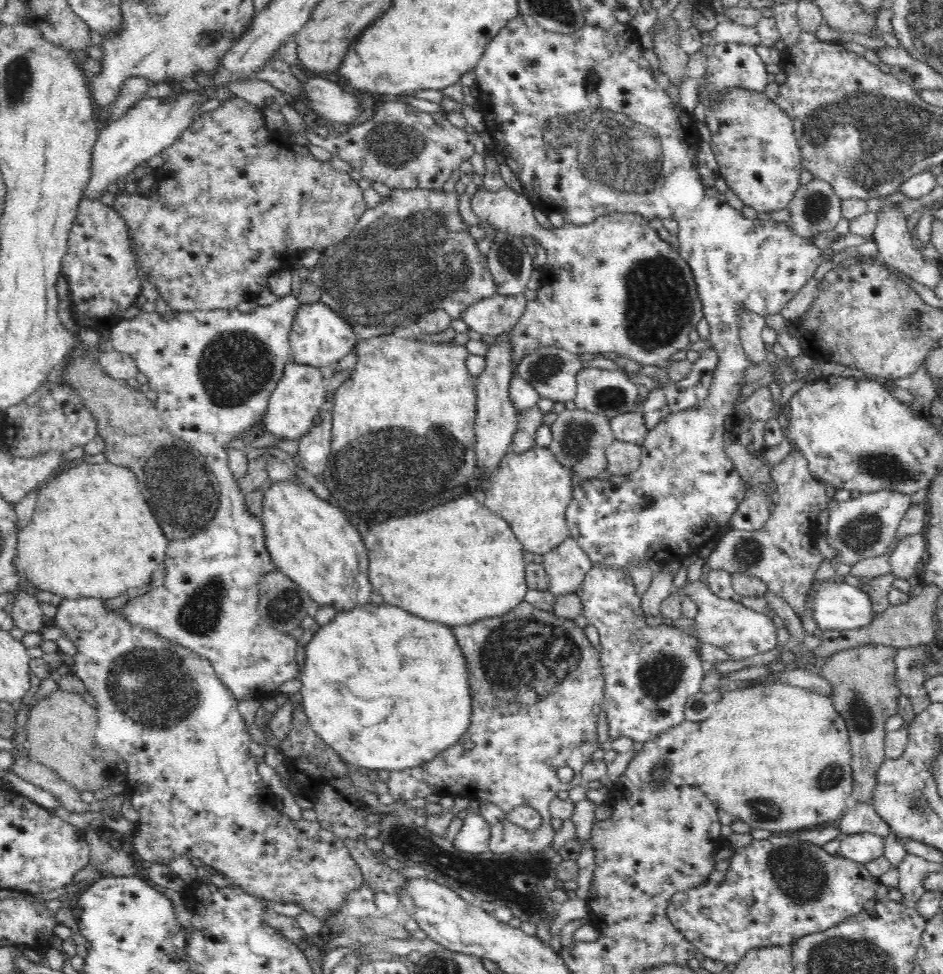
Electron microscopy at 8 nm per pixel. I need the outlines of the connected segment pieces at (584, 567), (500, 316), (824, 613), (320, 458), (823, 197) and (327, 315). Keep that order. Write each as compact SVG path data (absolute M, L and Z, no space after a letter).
M570 536L554 550L543 554L543 565L550 577L548 591L556 596L574 593L593 564L582 545Z
M523 293L516 296L494 294L490 298L471 304L459 319L482 337L497 337L518 324L526 305L527 300Z
M826 580L813 588L810 604L820 629L851 630L869 627L877 615L864 587Z
M335 394L320 408L318 412L318 416L321 417L320 423L312 427L312 430L299 440L297 459L301 467L313 476L324 475L329 464L334 397Z
M812 179L800 185L787 206L791 233L813 243L816 234L834 230L843 217L841 202L830 184L823 180Z
M314 302L301 304L298 308L290 334L290 351L295 364L325 371L328 366L339 363L347 356L358 341L354 330L337 312L321 302Z

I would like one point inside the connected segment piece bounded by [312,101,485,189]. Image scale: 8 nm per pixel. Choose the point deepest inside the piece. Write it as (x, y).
(402, 146)

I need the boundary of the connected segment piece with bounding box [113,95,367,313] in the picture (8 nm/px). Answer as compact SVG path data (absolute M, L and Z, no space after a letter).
M237 95L234 98L224 99L222 106L218 106L215 110L204 112L197 119L194 118L190 128L180 133L180 136L161 152L161 156L163 165L158 174L160 178L158 178L156 192L149 197L138 192L131 194L121 192L113 202L113 207L126 223L129 239L134 244L133 257L141 270L140 275L143 272L146 280L156 287L159 297L166 300L173 313L232 310L236 309L240 302L255 299L262 290L268 287L268 277L278 269L284 268L286 258L308 248L316 248L324 252L329 246L344 240L367 209L362 197L363 190L358 182L350 177L350 174L338 171L330 161L322 162L316 159L306 145L292 143L287 146L266 127L263 109Z

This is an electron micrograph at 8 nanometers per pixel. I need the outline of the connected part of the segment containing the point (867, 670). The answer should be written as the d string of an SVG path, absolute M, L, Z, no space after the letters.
M860 646L840 650L825 658L818 674L834 685L833 700L836 711L845 720L850 733L852 753L852 784L849 805L874 805L874 792L878 788L878 770L885 760L884 735L888 718L898 713L901 692L895 681L897 649L890 646Z

